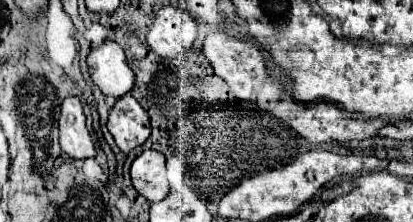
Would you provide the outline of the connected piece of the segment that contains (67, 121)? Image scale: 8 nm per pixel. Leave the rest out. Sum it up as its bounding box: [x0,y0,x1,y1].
[60,98,96,160]

